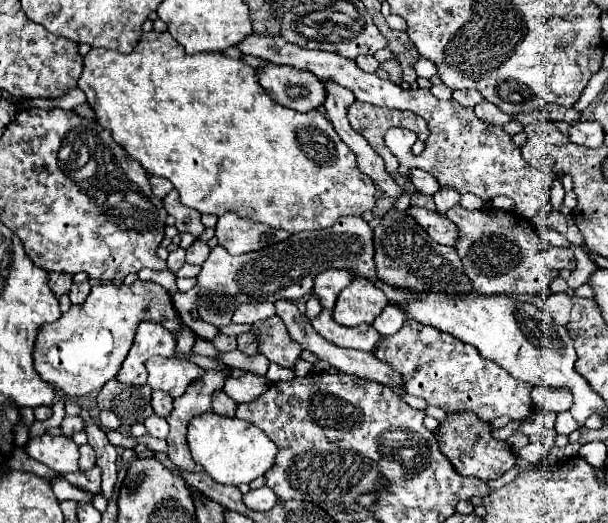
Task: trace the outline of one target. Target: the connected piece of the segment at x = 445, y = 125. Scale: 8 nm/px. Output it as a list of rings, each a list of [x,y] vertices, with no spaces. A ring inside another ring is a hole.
[[[256,34],[248,36],[244,42],[238,44],[238,48],[242,50],[242,54],[250,54],[250,56],[258,56],[266,62],[272,62],[272,64],[288,64],[288,66],[294,66],[298,70],[308,70],[312,72],[318,80],[322,82],[338,82],[340,86],[346,86],[356,100],[360,102],[368,102],[368,104],[374,104],[374,106],[386,106],[386,108],[398,108],[398,110],[410,110],[418,116],[422,116],[428,124],[428,130],[430,130],[430,136],[426,140],[426,148],[420,156],[414,156],[410,158],[410,162],[414,166],[410,168],[421,168],[430,172],[436,182],[440,186],[450,186],[454,188],[456,192],[460,194],[476,194],[478,198],[482,198],[484,202],[490,202],[492,198],[496,196],[508,196],[514,200],[514,208],[520,216],[524,216],[526,220],[530,220],[532,216],[536,216],[536,212],[540,212],[548,202],[550,202],[550,190],[552,190],[552,182],[554,182],[554,174],[552,172],[542,172],[542,170],[536,170],[532,168],[530,164],[526,164],[522,160],[522,154],[520,154],[520,148],[512,142],[512,138],[502,130],[502,128],[496,128],[496,126],[488,126],[486,122],[482,122],[472,108],[466,108],[462,104],[458,104],[456,100],[448,100],[448,102],[442,102],[438,98],[434,98],[430,94],[430,90],[424,90],[424,88],[410,88],[410,90],[404,90],[400,88],[398,84],[392,84],[388,80],[382,80],[378,78],[376,74],[366,74],[364,70],[360,70],[356,66],[354,60],[348,60],[344,56],[338,56],[338,54],[332,54],[332,52],[322,52],[322,50],[308,50],[308,48],[300,48],[300,46],[294,46],[286,40],[282,40],[282,36],[276,36],[276,38],[260,38]]]

